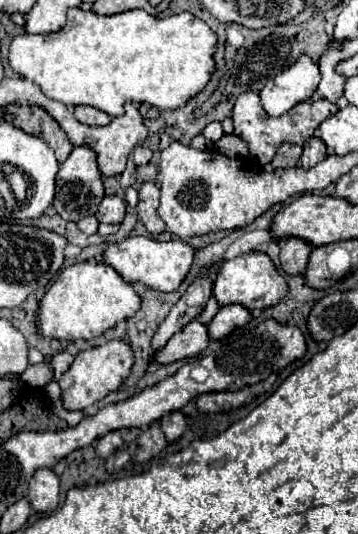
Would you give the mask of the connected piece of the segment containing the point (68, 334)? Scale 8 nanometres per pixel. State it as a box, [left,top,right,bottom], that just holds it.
[39,262,141,340]

